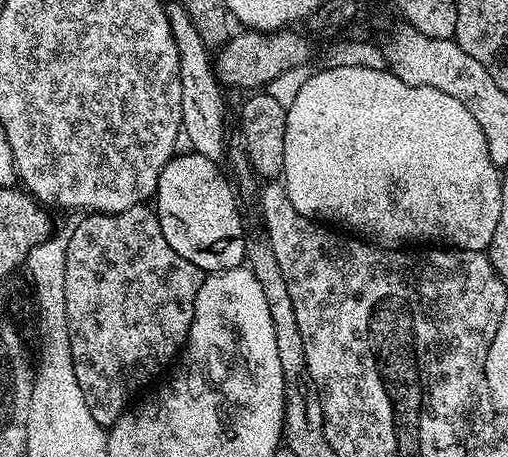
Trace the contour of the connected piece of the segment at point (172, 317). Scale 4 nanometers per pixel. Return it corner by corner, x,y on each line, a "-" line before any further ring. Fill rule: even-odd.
148,204
136,205
122,213
89,213
82,217
85,218
69,233
63,286
67,294
71,359
75,379
79,379
79,387
83,387
91,415
95,415
101,425
112,427
130,408
132,401
129,400
148,381
155,380
174,364
189,337
195,299
206,274
167,243
167,235
163,235
163,227
159,227
157,210

